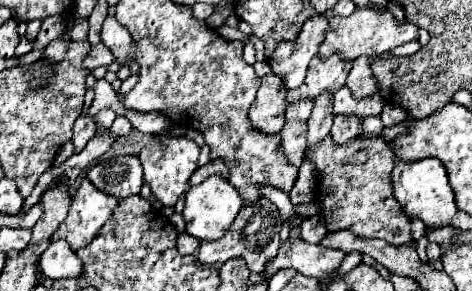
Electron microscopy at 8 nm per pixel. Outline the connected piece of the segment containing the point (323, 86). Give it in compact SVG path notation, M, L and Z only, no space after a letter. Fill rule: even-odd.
M315 56L309 64L307 78L301 88L287 92L287 102L295 104L305 98L317 98L321 92L337 92L351 70L351 62L343 62L339 56L331 56L321 60Z

